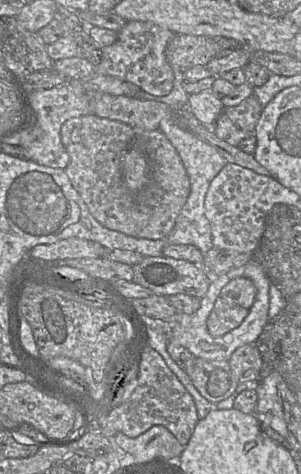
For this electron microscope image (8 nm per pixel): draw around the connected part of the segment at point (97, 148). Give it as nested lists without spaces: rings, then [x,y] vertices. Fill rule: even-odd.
[[[85,115],[64,122],[60,136],[70,157],[64,170],[102,226],[135,238],[166,239],[187,201],[190,181],[176,149],[161,131],[140,131],[120,121]],[[131,148],[142,149],[148,159],[148,182],[138,191],[129,191],[122,175],[122,160]]]

